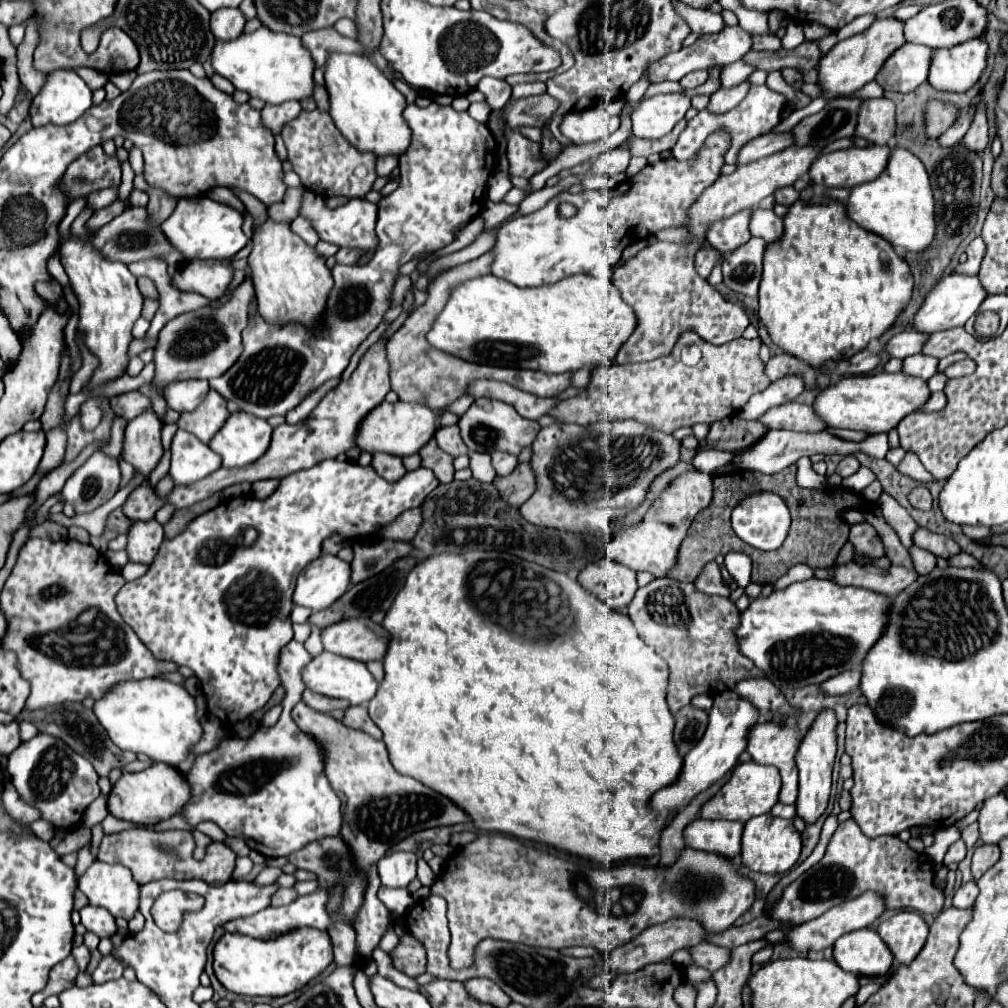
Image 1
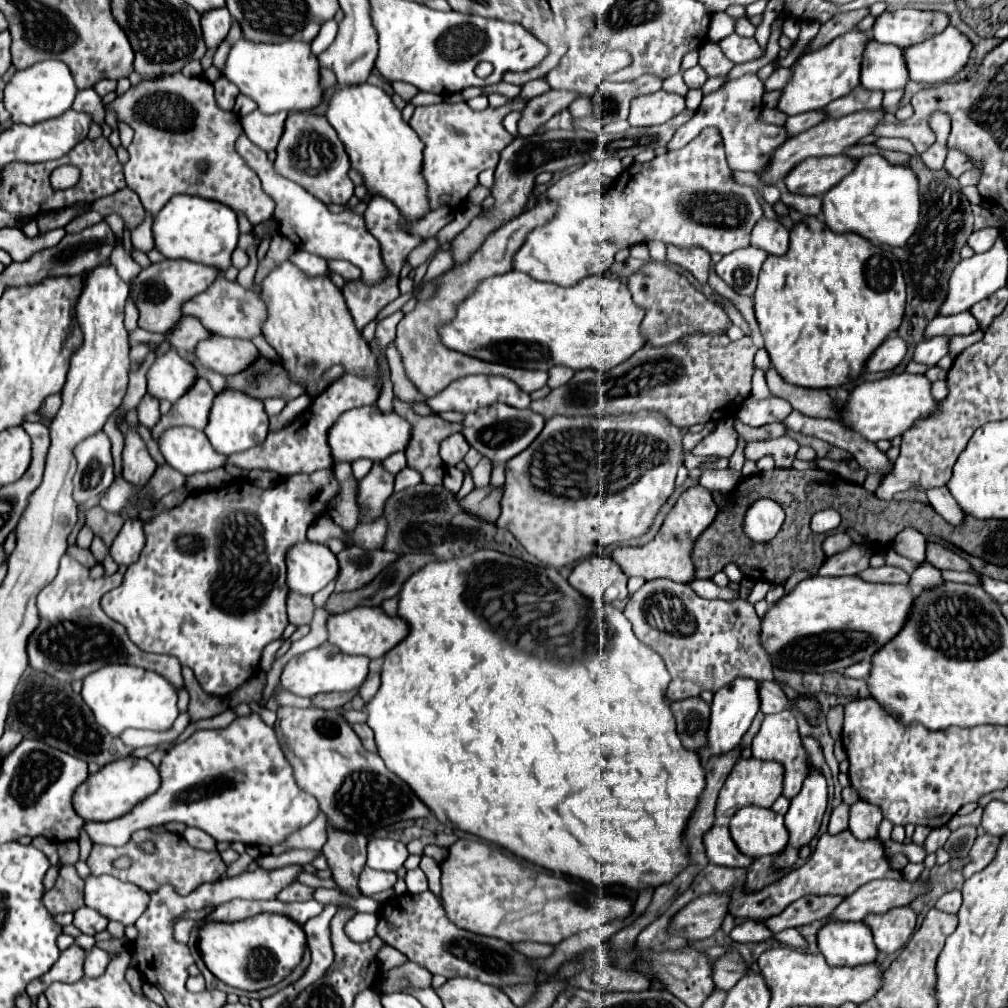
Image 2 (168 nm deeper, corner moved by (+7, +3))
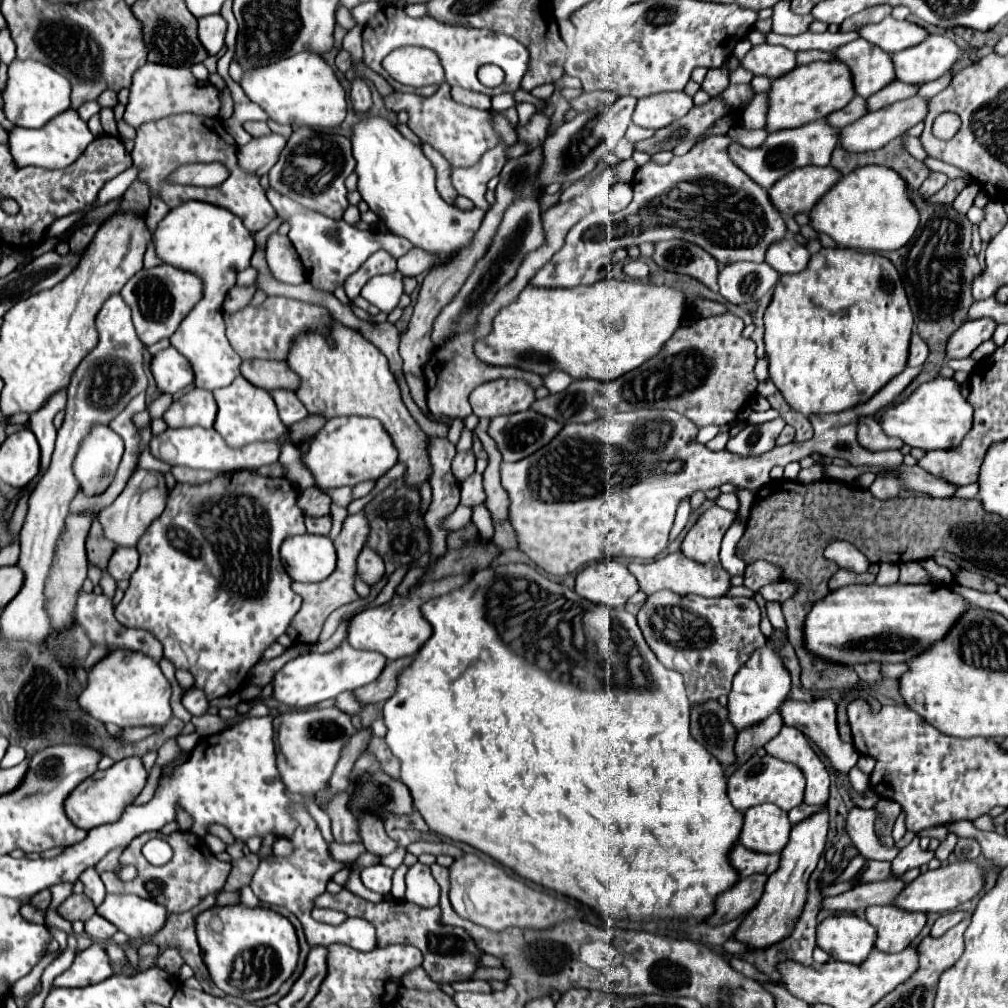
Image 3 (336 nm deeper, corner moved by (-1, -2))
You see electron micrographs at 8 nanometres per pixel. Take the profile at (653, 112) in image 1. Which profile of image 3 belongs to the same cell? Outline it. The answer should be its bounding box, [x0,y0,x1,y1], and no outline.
[632,91,694,129]

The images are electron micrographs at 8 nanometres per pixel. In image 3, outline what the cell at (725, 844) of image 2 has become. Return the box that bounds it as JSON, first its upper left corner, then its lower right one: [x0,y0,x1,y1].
[730,845,780,877]

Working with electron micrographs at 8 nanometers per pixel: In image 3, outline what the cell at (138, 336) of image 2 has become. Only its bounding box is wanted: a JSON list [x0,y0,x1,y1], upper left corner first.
[154,201,254,391]

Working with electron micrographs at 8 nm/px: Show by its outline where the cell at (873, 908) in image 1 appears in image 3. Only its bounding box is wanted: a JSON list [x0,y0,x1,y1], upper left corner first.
[894,861,986,913]

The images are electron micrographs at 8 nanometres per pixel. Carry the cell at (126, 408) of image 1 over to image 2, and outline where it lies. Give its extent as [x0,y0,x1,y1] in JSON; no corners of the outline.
[136,394,160,428]

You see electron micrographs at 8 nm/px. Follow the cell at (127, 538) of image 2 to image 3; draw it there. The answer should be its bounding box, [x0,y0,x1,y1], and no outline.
[106,547,138,581]

